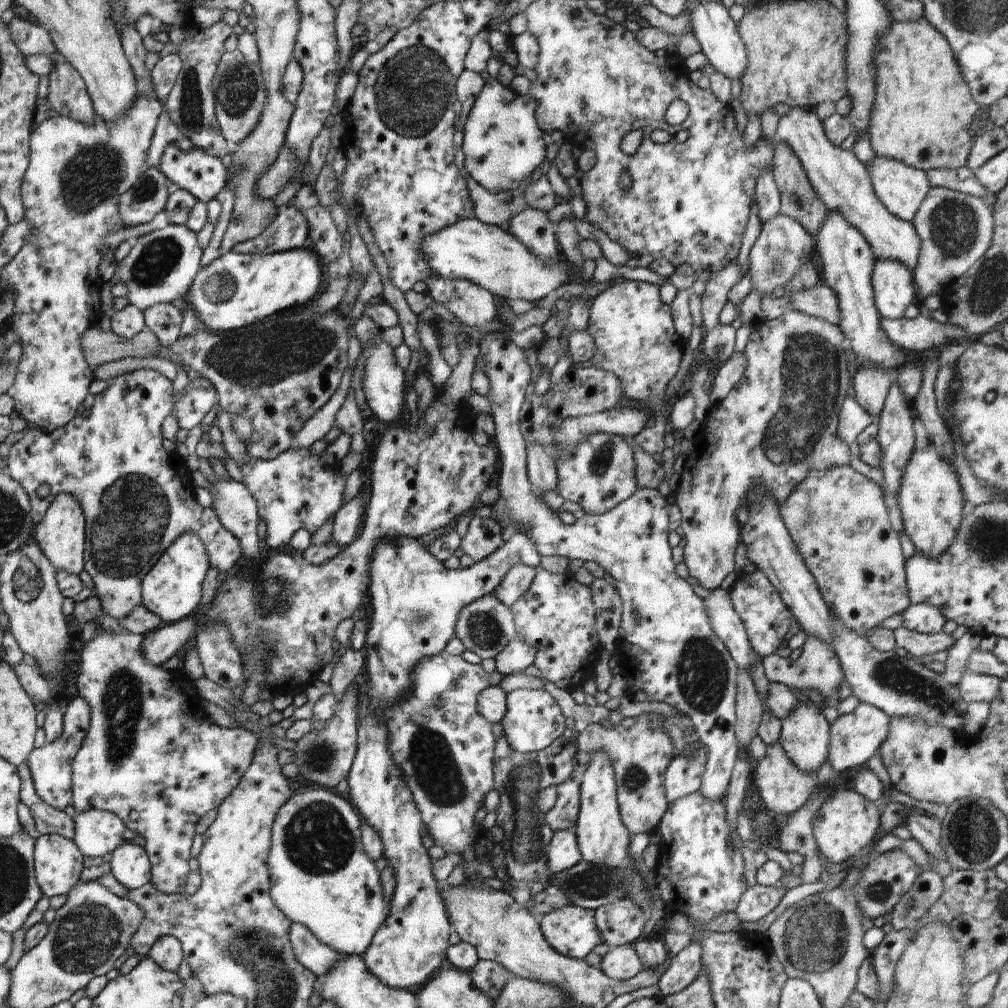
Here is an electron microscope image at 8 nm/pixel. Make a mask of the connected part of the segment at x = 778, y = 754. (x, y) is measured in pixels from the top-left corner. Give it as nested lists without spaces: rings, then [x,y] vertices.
[[[776,741],[767,746],[766,754],[762,760],[754,762],[754,775],[752,782],[758,788],[759,795],[764,800],[768,810],[777,814],[790,814],[796,812],[812,794],[817,786],[817,771],[811,773],[800,770],[786,754],[782,745]]]

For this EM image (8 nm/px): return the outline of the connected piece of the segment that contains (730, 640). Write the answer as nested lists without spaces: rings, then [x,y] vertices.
[[[718,587],[702,600],[714,634],[724,642],[737,668],[749,671],[754,663],[755,651],[742,619],[734,610],[729,592]]]

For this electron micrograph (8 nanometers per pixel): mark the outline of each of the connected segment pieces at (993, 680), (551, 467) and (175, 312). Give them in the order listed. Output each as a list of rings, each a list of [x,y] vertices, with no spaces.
[[[965,670],[956,686],[964,702],[984,701],[989,704],[998,694],[1000,683],[999,678]]]
[[[540,445],[527,446],[527,475],[536,493],[556,490],[557,466],[549,450]]]
[[[156,303],[152,307],[145,308],[145,324],[156,335],[159,344],[164,349],[180,339],[180,324],[183,311],[171,303]]]

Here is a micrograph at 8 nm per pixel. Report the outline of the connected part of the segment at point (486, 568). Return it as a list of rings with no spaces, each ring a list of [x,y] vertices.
[[[520,532],[515,533],[490,556],[472,563],[465,569],[446,569],[442,561],[430,554],[426,539],[402,537],[391,541],[380,541],[371,554],[368,594],[372,601],[373,612],[365,640],[367,655],[363,676],[367,693],[359,697],[357,749],[346,779],[350,802],[357,804],[359,812],[366,817],[366,823],[380,835],[383,856],[393,868],[395,876],[393,897],[389,902],[389,915],[385,923],[378,928],[371,946],[362,956],[369,971],[390,988],[416,992],[440,970],[442,958],[446,956],[447,948],[450,946],[448,938],[452,932],[452,924],[444,898],[437,888],[439,883],[432,875],[434,860],[422,845],[420,830],[423,822],[420,811],[414,804],[405,776],[394,764],[389,751],[389,730],[385,730],[385,708],[397,702],[401,694],[411,687],[411,673],[420,660],[445,650],[449,640],[455,635],[455,624],[462,608],[483,596],[492,595],[503,576],[518,563],[533,569],[541,563],[541,554],[536,550],[535,544],[528,535]]]

